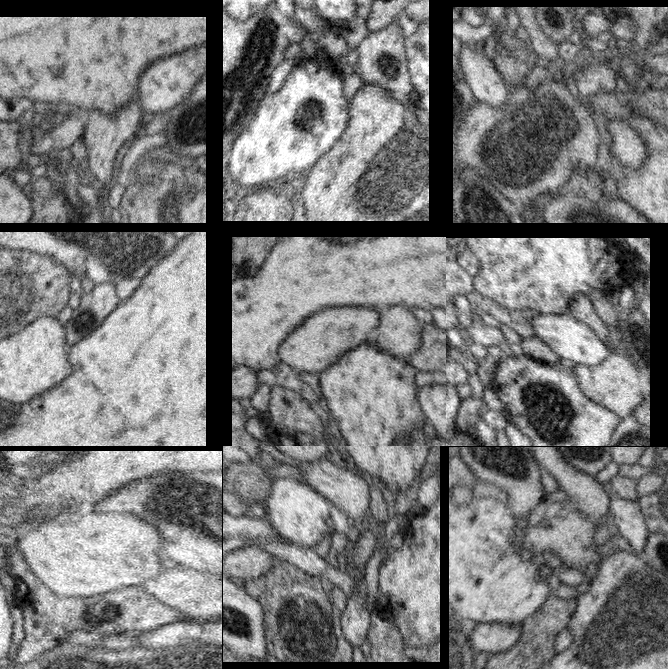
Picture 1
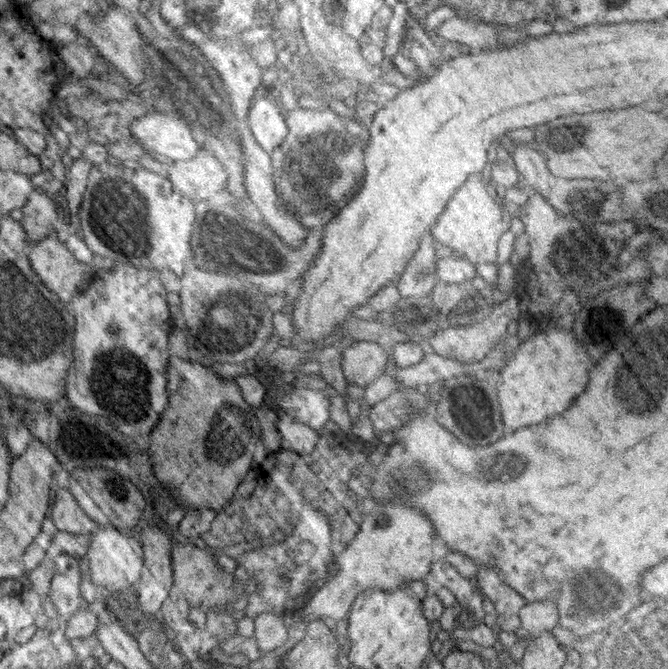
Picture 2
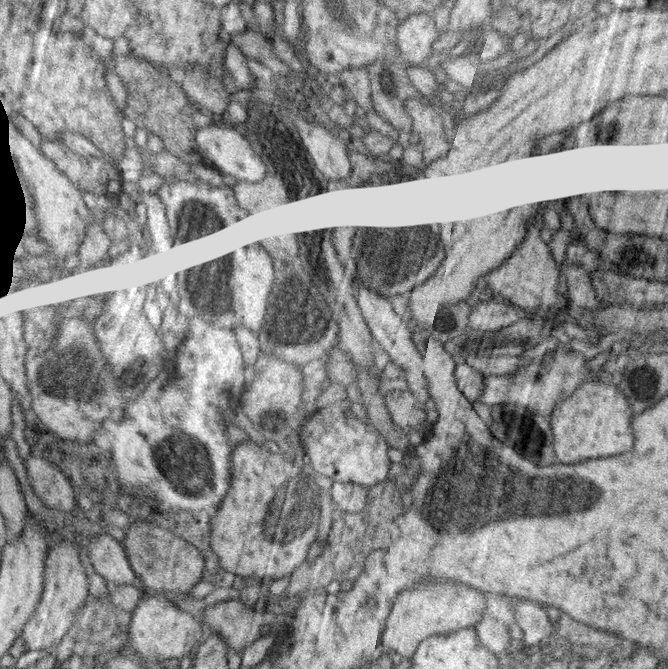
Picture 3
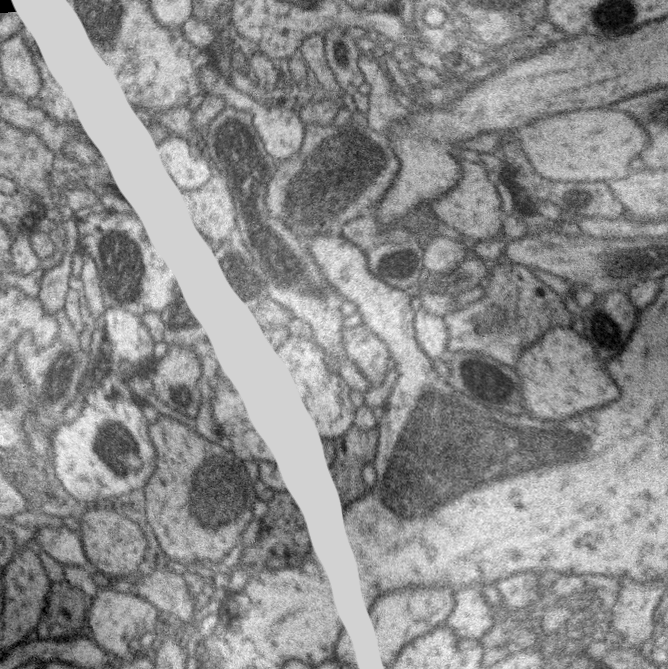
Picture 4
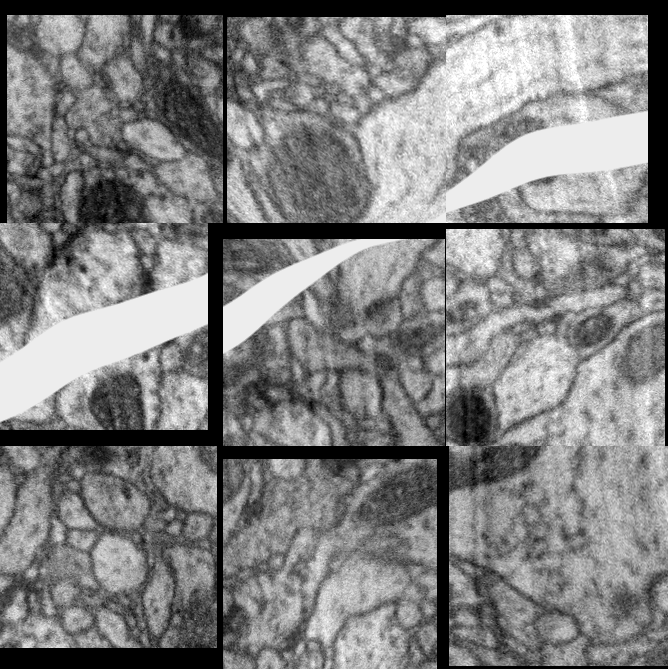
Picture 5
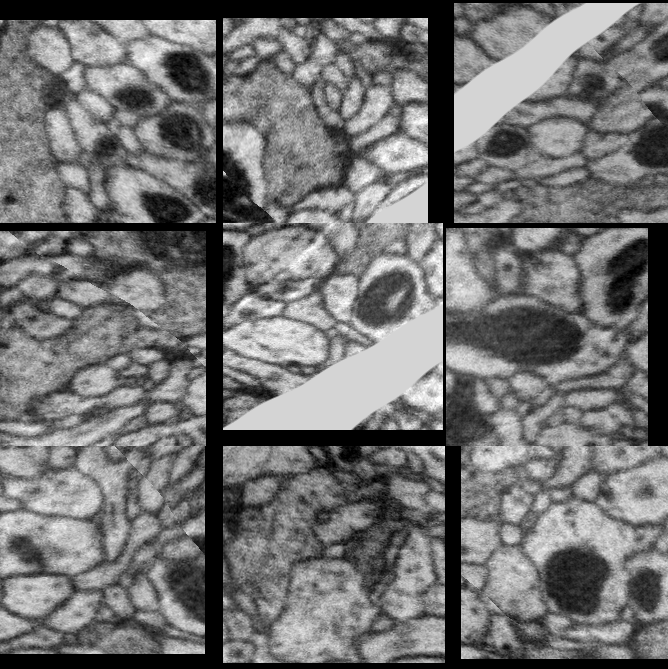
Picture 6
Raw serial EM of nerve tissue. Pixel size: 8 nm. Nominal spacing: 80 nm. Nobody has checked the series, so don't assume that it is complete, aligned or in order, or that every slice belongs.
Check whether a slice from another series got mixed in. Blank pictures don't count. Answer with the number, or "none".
6

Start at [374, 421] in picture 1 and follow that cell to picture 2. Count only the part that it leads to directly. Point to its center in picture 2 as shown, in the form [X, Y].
[391, 637]

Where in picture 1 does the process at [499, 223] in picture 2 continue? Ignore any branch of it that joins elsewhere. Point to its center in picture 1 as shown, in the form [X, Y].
[667, 194]

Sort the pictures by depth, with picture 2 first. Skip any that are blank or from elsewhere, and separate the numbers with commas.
2, 5, 3, 4, 1

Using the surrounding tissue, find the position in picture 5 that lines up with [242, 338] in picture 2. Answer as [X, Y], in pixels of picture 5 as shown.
[253, 367]

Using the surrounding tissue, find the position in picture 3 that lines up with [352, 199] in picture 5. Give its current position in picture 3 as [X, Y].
[421, 263]

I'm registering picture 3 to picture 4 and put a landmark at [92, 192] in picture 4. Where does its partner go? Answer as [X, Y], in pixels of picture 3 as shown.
[169, 157]

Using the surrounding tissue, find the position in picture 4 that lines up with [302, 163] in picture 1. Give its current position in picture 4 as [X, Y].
[131, 488]

